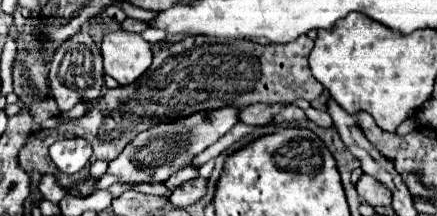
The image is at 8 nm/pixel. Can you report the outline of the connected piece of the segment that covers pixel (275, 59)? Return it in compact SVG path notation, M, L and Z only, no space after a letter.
M194 35L194 37L186 37L180 43L168 45L168 41L158 41L152 45L154 51L154 61L152 65L144 71L144 75L140 75L132 85L124 85L118 89L108 89L108 93L92 107L90 113L86 113L80 119L62 123L58 129L52 131L44 131L44 133L34 133L32 139L28 139L28 143L24 145L24 151L20 151L20 165L24 167L24 171L32 171L38 169L40 173L52 173L60 179L62 187L66 185L74 185L78 181L82 181L84 177L88 177L88 167L82 173L82 177L78 175L66 175L60 173L56 169L56 165L52 163L48 149L52 143L60 141L60 139L74 139L74 137L82 137L82 139L94 139L94 157L96 159L114 159L122 153L122 149L126 147L126 143L130 143L140 131L156 125L156 123L170 123L174 119L182 119L200 111L212 111L212 109L222 109L222 107L248 107L254 103L280 103L280 105L290 105L296 99L306 99L306 101L314 101L316 97L322 95L324 87L312 77L310 67L308 67L308 55L312 49L312 41L308 35L302 35L300 39L292 41L292 43L284 43L284 45L258 45L250 39L212 39L206 35Z

